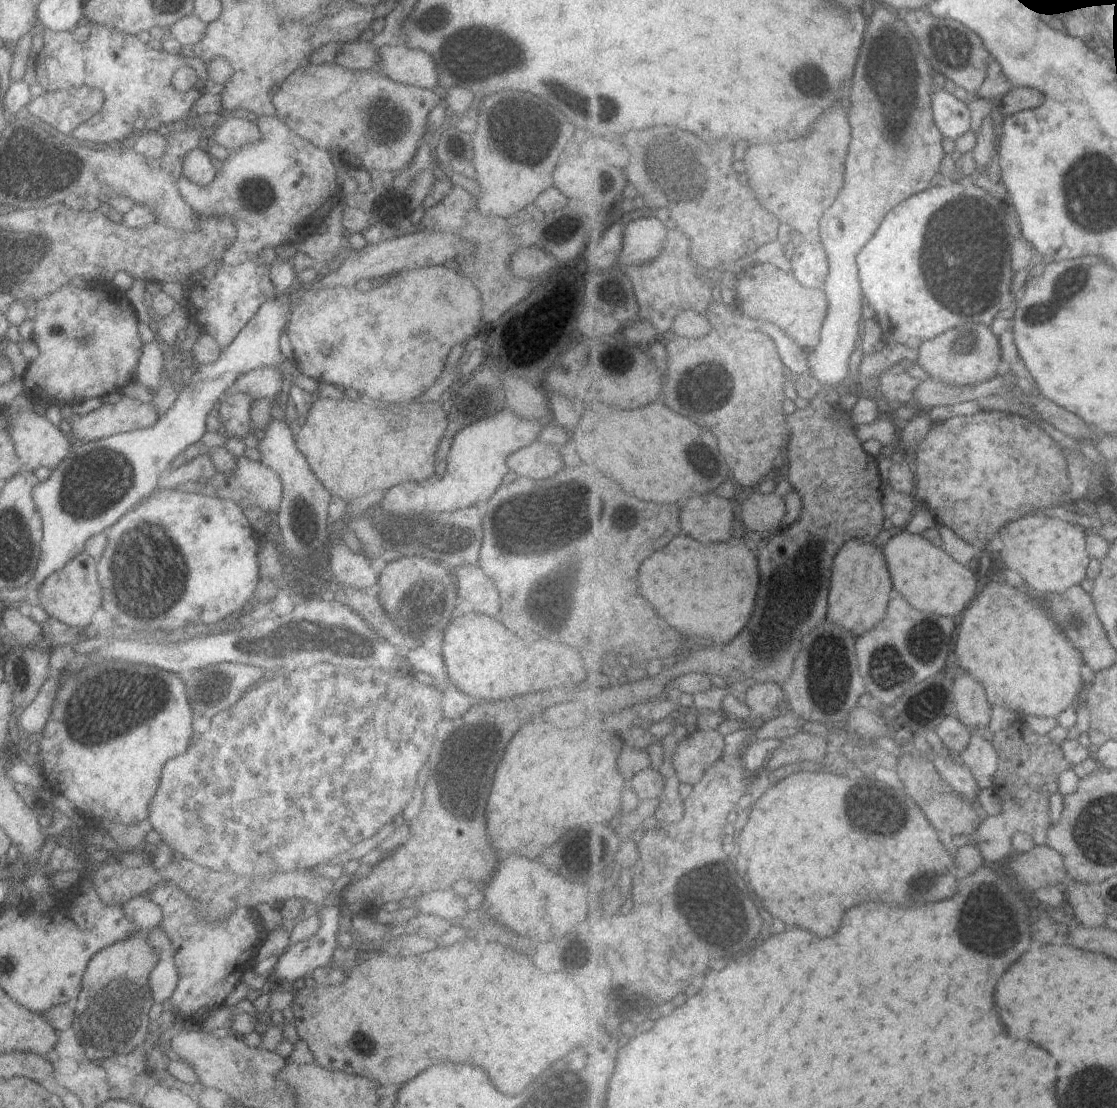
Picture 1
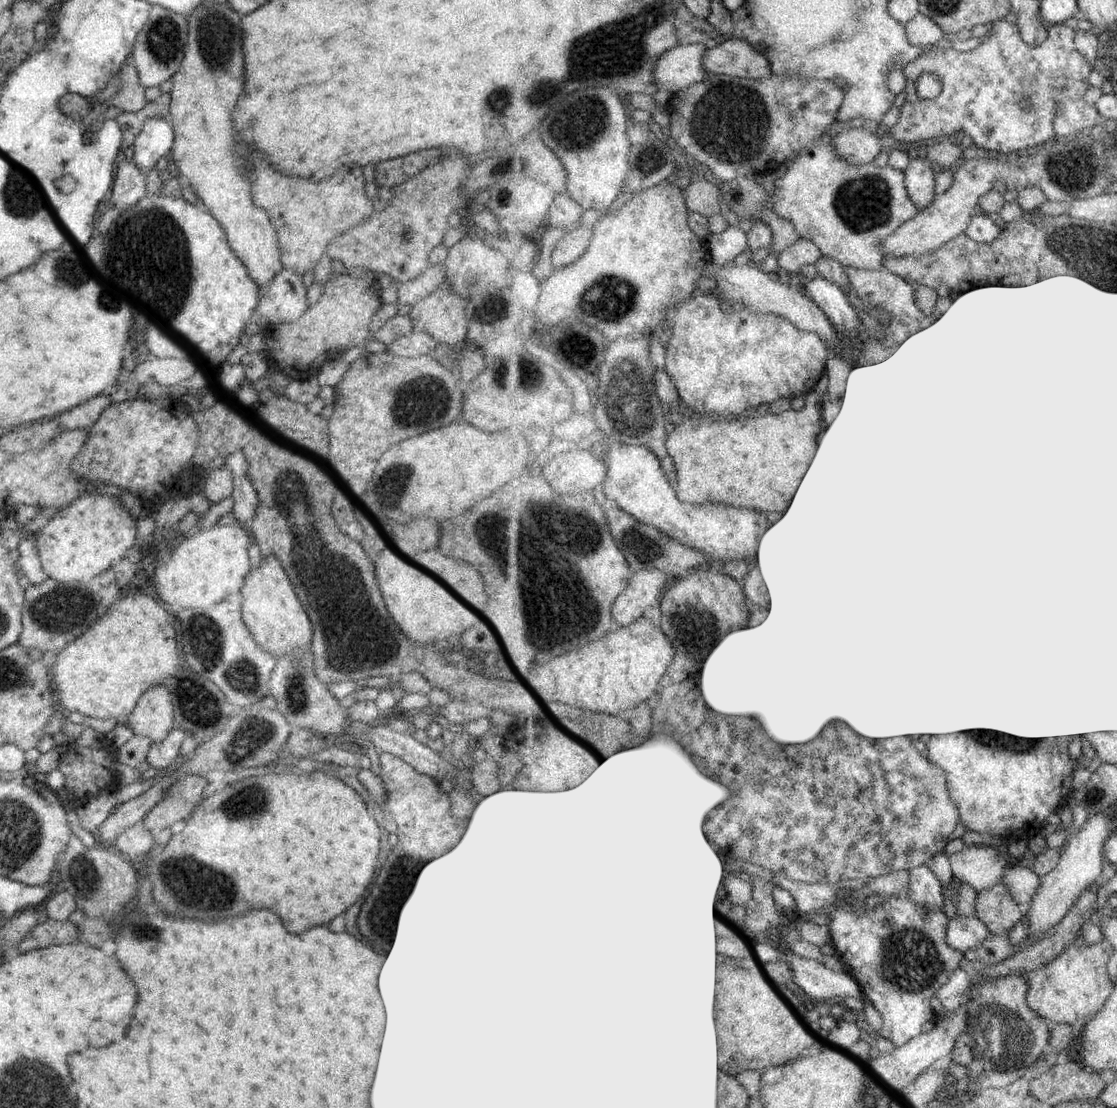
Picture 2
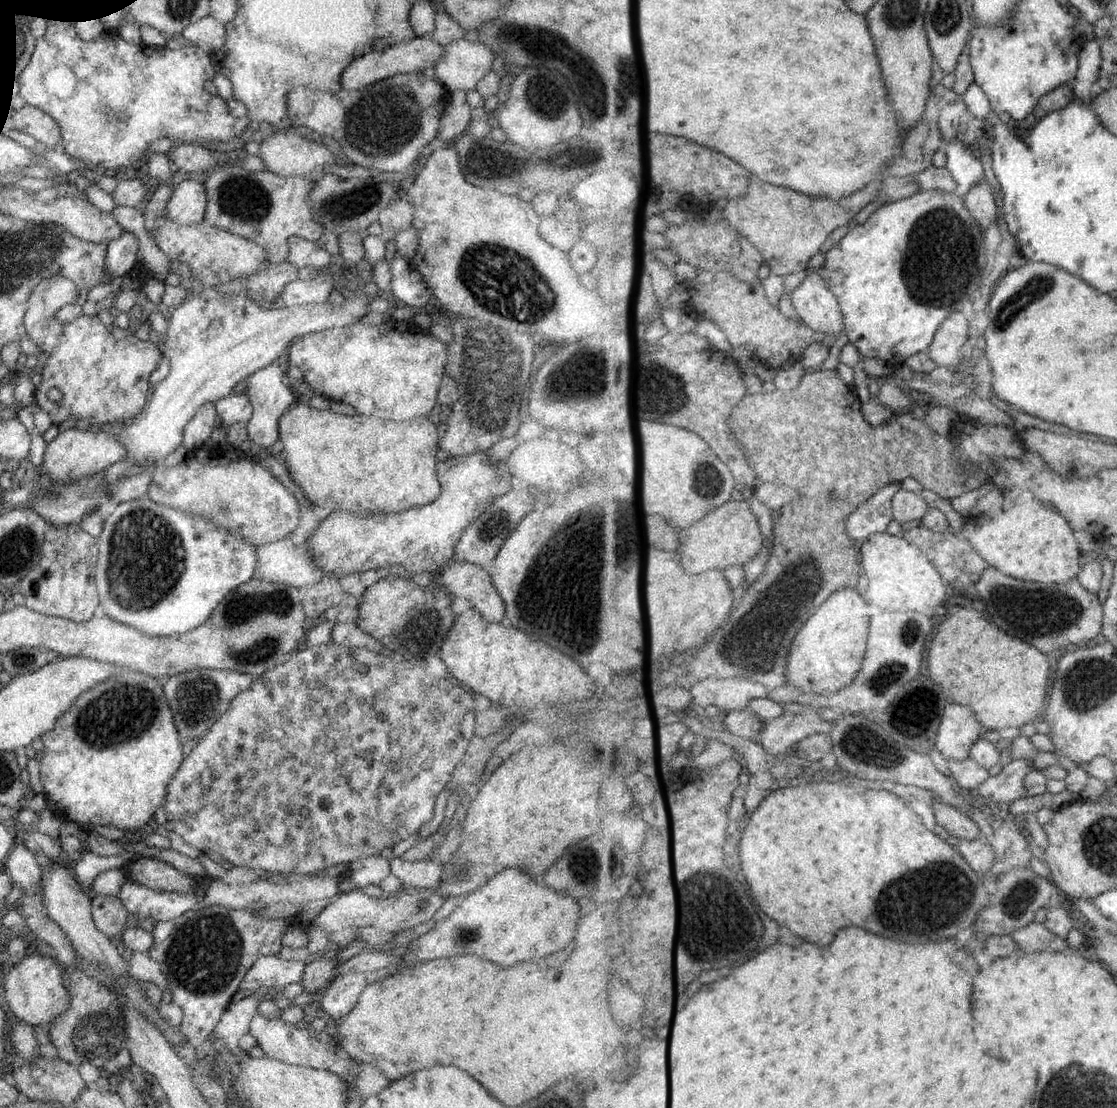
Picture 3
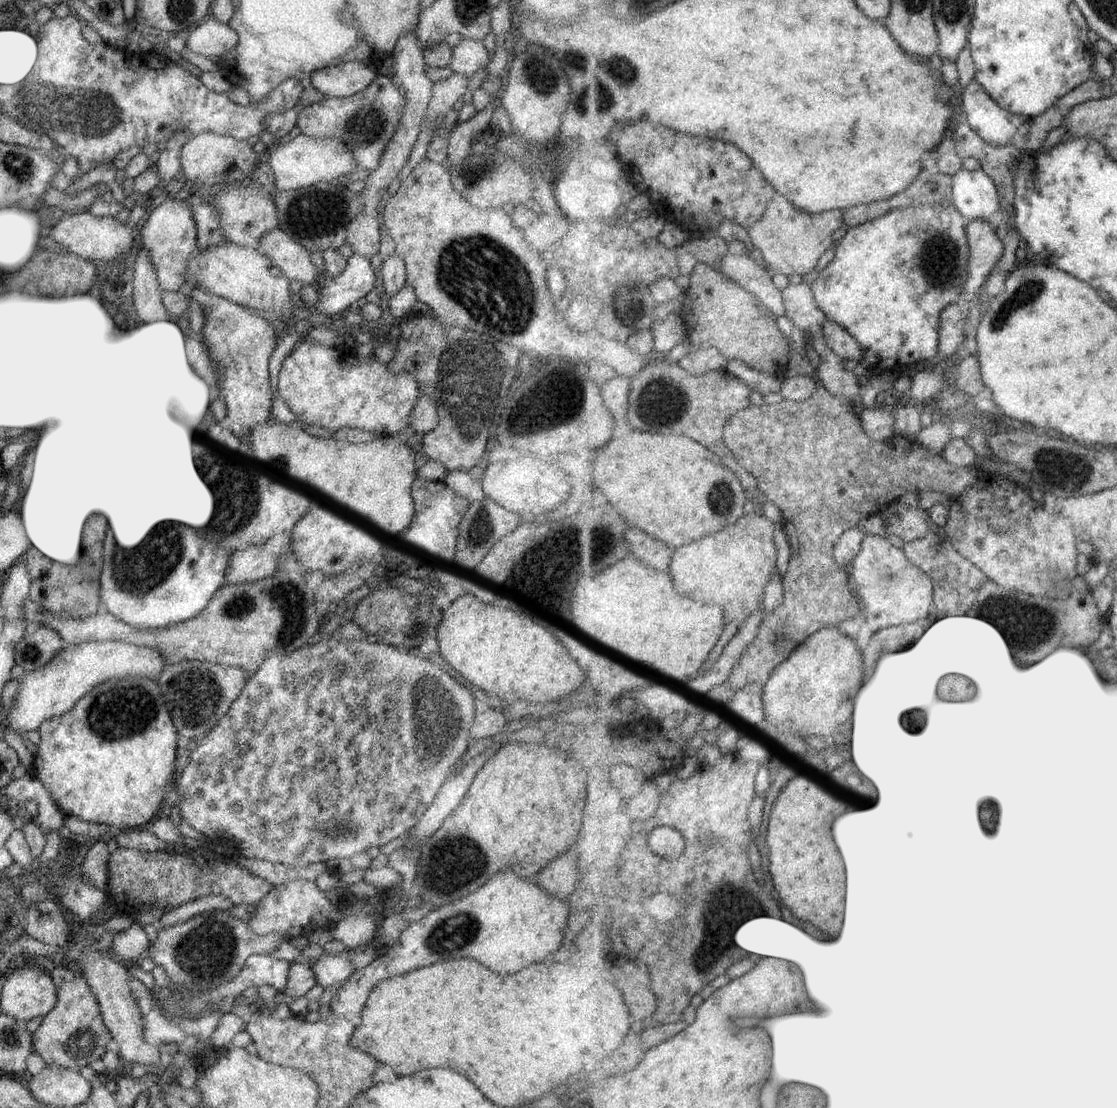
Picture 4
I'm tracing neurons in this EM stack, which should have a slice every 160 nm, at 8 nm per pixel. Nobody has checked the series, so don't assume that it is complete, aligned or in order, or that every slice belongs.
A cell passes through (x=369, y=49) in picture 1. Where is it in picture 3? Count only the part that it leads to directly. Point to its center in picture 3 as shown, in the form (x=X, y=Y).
(x=410, y=57)

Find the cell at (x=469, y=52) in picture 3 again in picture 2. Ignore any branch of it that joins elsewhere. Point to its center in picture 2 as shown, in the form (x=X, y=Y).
(x=683, y=66)

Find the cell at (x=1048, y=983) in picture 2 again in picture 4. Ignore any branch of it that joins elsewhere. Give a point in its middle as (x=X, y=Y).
(x=28, y=993)

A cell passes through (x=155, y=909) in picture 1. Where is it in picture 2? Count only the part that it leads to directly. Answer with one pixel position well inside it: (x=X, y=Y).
(x=963, y=934)

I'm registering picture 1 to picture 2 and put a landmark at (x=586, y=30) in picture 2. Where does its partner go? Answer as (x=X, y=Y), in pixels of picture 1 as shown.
(x=525, y=26)

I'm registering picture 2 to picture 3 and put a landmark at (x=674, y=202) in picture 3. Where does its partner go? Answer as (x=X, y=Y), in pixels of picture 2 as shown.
(x=418, y=209)

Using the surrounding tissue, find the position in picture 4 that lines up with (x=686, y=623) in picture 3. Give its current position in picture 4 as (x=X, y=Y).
(x=689, y=639)

